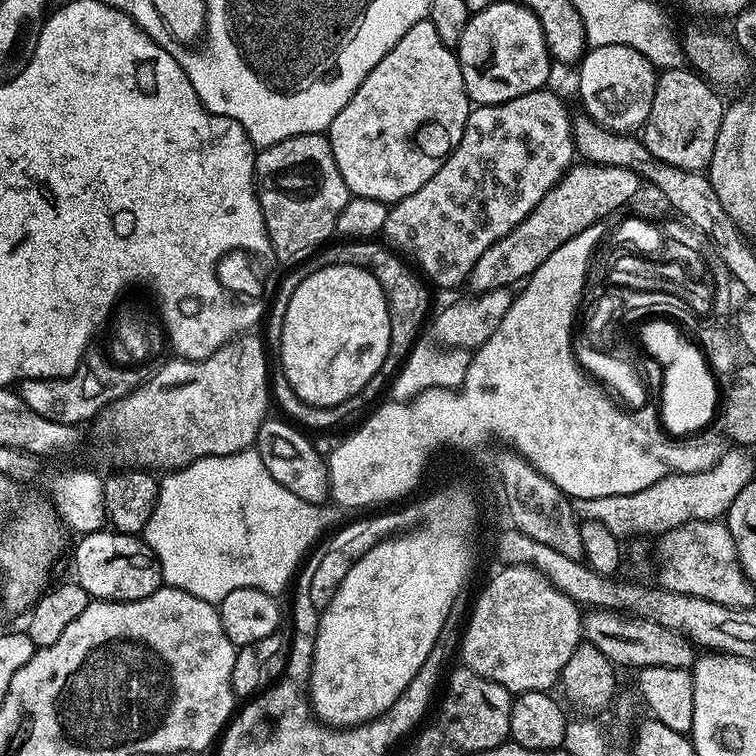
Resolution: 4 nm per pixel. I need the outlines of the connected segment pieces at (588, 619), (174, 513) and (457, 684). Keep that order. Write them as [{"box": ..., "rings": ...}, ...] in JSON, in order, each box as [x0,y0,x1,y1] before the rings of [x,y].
[{"box":[582,608,698,670],"rings":[[[596,608],[589,612],[592,613],[589,616],[587,613],[582,620],[583,639],[589,644],[598,646],[598,650],[602,650],[602,654],[606,654],[606,658],[621,669],[624,667],[639,670],[646,666],[674,666],[691,669],[696,663],[698,655],[696,645],[691,644],[682,634],[678,634],[678,630],[670,630],[670,626],[658,626],[658,622],[643,619],[635,614],[625,614],[619,610]]]},{"box":[142,450,342,605],"rings":[[[255,450],[207,456],[184,468],[165,471],[159,477],[156,500],[142,539],[160,563],[160,579],[167,587],[186,590],[186,594],[194,594],[194,598],[219,605],[220,600],[234,590],[253,588],[280,594],[288,583],[291,585],[304,551],[319,538],[327,524],[342,515],[339,507],[324,507],[307,504],[298,494],[290,494],[286,486],[274,482]]]},{"box":[442,666,514,754],"rings":[[[460,666],[449,680],[447,677],[442,700],[443,696],[442,727],[449,749],[453,748],[456,752],[483,754],[486,750],[499,748],[509,739],[510,710],[514,696],[502,686],[498,686],[498,682],[490,682],[490,678],[482,678],[482,674],[470,670],[467,666]]]}]

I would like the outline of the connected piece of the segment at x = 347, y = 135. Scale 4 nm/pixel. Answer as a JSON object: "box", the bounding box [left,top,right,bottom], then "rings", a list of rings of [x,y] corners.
{"box":[326,20,470,206],"rings":[[[431,20],[410,26],[410,30],[402,34],[398,46],[394,46],[394,50],[390,50],[390,54],[386,54],[370,74],[366,74],[358,90],[354,90],[354,98],[338,110],[338,118],[334,118],[326,133],[330,150],[334,150],[334,162],[338,162],[338,170],[349,193],[374,198],[391,206],[426,186],[426,182],[430,182],[430,178],[434,178],[436,171],[444,165],[452,149],[458,146],[469,111],[470,101],[455,51],[438,38],[438,30],[434,30]]]}

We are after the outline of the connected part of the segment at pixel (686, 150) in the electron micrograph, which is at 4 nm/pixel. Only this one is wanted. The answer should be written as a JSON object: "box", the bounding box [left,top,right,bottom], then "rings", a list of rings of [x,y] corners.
{"box":[642,67,726,172],"rings":[[[691,67],[663,69],[657,75],[654,102],[642,129],[644,145],[653,160],[691,172],[707,169],[726,107],[719,94]]]}

